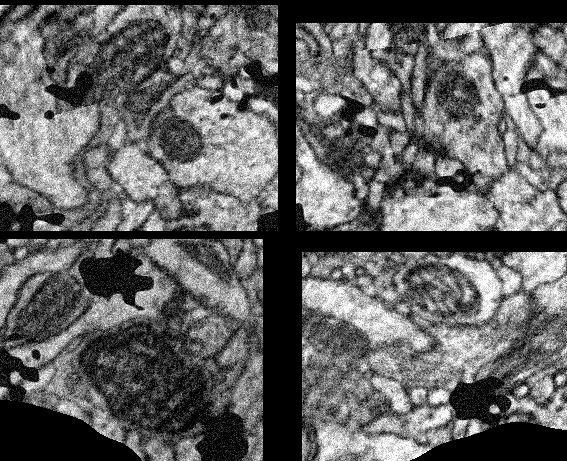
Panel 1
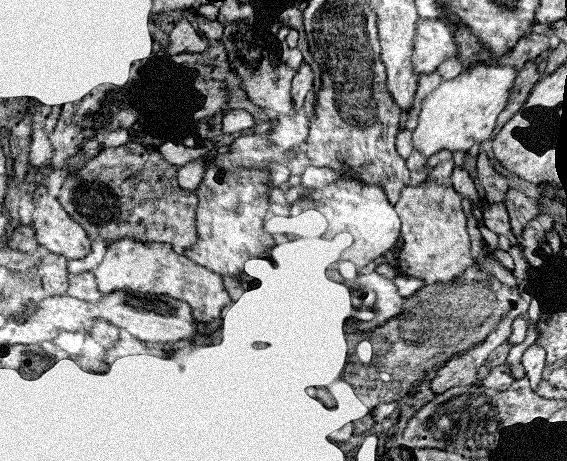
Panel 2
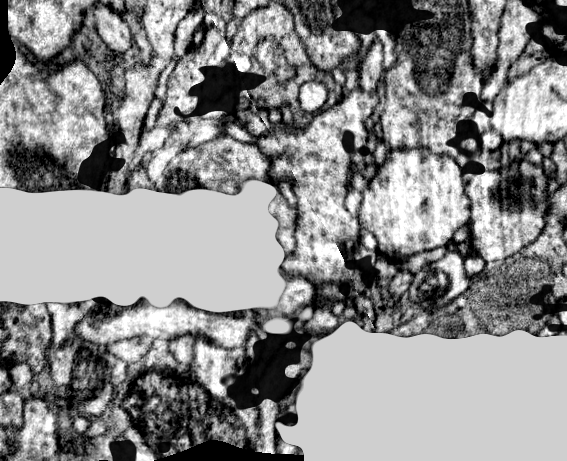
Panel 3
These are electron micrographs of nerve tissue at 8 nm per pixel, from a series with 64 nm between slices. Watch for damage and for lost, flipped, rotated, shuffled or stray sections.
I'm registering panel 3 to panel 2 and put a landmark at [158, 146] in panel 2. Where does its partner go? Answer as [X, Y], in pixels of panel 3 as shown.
[254, 142]

